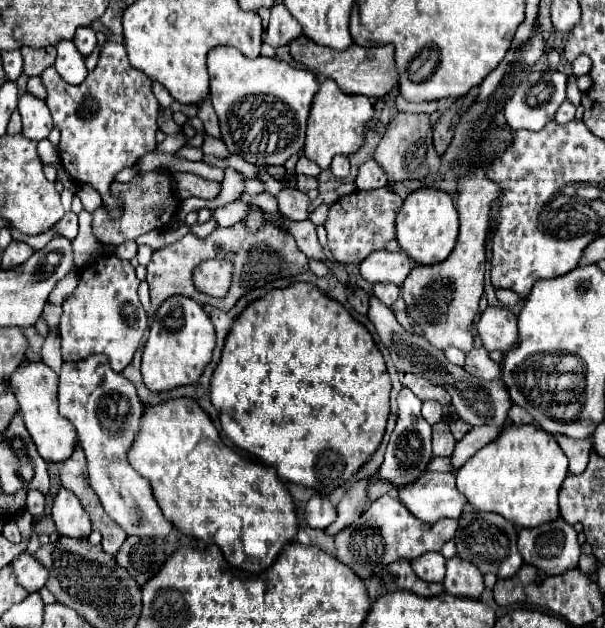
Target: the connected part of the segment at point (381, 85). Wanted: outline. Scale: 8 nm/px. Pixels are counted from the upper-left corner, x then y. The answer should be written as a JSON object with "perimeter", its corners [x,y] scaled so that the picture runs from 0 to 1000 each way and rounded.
{"perimeter":[[[504,56],[488,59],[478,68],[478,84],[488,97],[501,100],[504,110],[550,126],[570,148],[580,151],[603,151],[610,158],[626,158],[636,154],[653,135],[656,135],[656,107],[650,94],[650,72],[633,72],[633,75],[597,75],[597,72],[580,72],[574,81],[557,84],[544,75],[524,72]]]}

